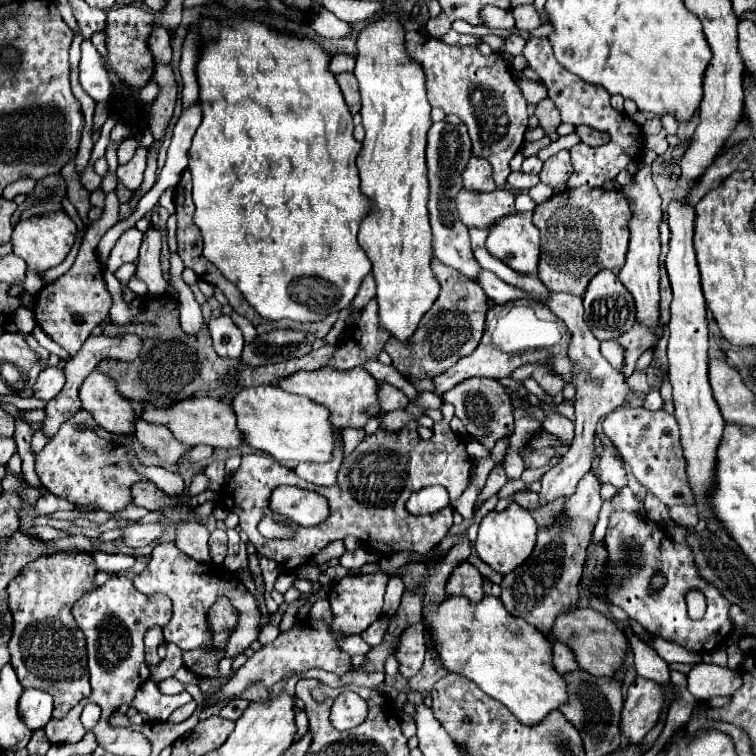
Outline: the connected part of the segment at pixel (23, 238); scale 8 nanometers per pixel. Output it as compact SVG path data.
M63 209L39 215L37 221L25 219L13 227L13 237L11 237L13 253L27 261L31 273L33 271L45 271L45 269L59 265L67 257L67 253L71 251L71 247L75 243L75 233L77 233L77 225Z

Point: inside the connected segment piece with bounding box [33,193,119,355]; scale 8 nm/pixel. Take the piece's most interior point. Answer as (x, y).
(68, 309)

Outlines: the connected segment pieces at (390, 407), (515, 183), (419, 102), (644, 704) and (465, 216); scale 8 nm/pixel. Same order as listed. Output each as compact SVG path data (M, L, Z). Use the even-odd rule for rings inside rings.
M377 381L377 397L379 397L379 405L385 413L395 411L395 409L405 409L409 403L405 393L401 389L389 385L387 381Z
M515 171L509 175L507 179L507 185L515 191L523 191L523 189L531 189L533 185L539 183L539 177L537 175L529 175L529 173L521 173L521 171Z
M399 13L383 15L379 21L363 27L361 33L357 35L357 65L355 65L355 77L359 81L359 93L361 93L361 117L363 117L363 127L365 127L365 139L363 139L363 149L359 151L359 157L357 157L357 167L359 167L359 177L361 177L361 191L373 201L373 211L363 219L361 229L359 229L359 245L367 253L369 261L373 263L373 277L377 283L375 301L379 305L379 327L399 341L407 341L413 337L417 323L431 309L431 305L435 303L435 299L439 295L439 283L435 281L431 267L429 267L433 255L431 255L431 225L429 225L429 213L427 213L429 183L427 183L427 165L425 165L425 145L427 145L427 131L431 127L431 115L429 115L431 105L427 101L427 87L425 87L427 79L423 77L423 67L417 61L411 61L411 57L407 57L407 49L405 49L403 41L405 41L405 27L403 27L401 15Z
M637 677L627 691L627 699L621 711L621 733L629 743L639 743L651 727L657 723L663 707L663 691L655 681Z
M461 187L455 199L459 219L463 225L487 229L497 219L515 213L515 193L509 189L495 189L491 193L471 193Z

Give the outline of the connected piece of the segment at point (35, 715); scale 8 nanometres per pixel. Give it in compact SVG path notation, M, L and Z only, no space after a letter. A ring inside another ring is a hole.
M25 689L19 699L19 717L23 723L35 731L43 729L51 719L53 697L41 689Z

